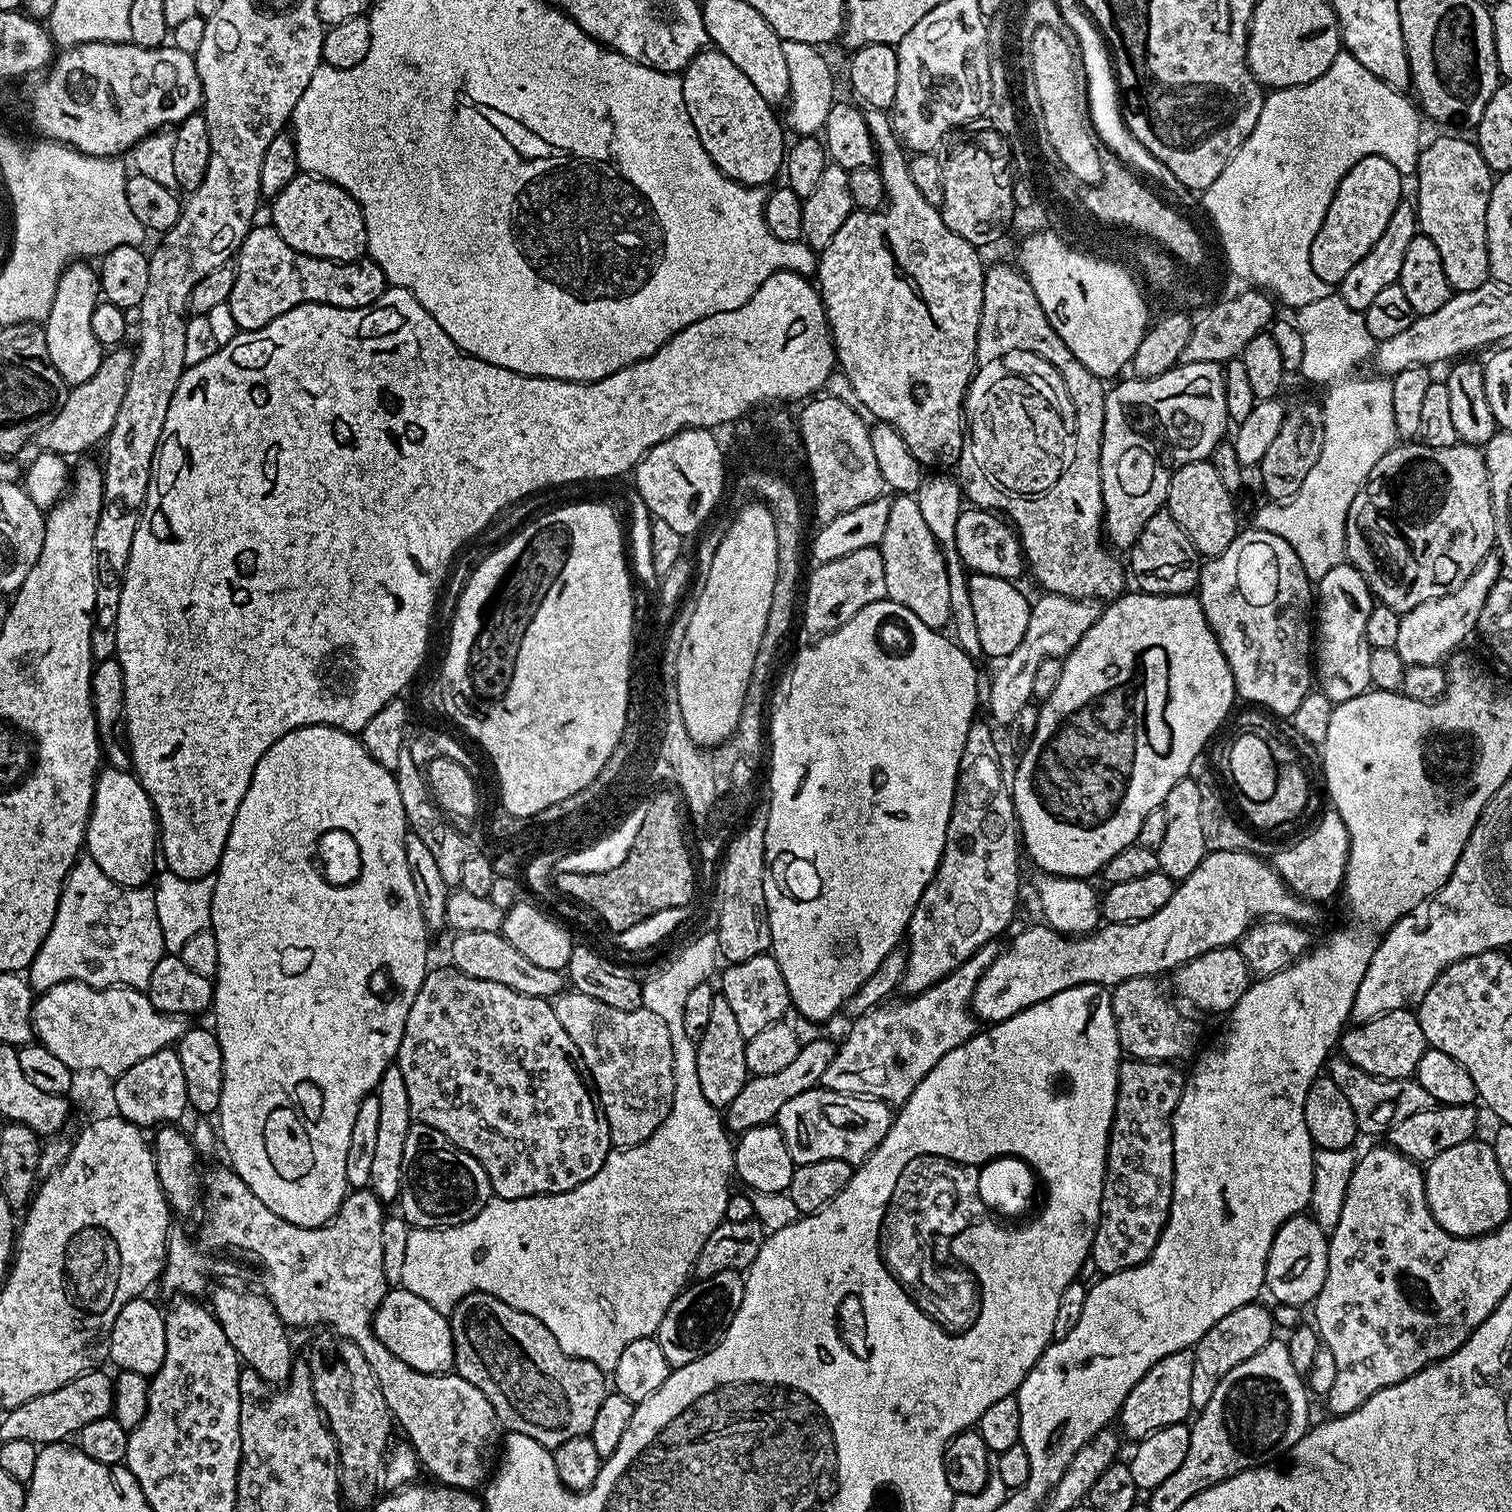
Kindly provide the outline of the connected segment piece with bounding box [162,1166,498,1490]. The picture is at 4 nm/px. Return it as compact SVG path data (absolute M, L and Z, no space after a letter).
M224 1166L210 1169L208 1177L203 1177L202 1212L203 1208L204 1225L200 1228L200 1237L197 1240L191 1240L184 1232L173 1231L169 1235L168 1255L164 1257L162 1273L162 1285L164 1284L166 1291L181 1292L179 1295L184 1298L200 1298L204 1291L207 1293L208 1271L212 1268L212 1255L215 1252L220 1256L228 1255L230 1259L260 1272L259 1291L267 1296L285 1325L293 1329L304 1328L307 1324L330 1326L331 1331L358 1345L366 1362L370 1362L370 1370L374 1370L374 1378L378 1378L382 1398L386 1398L393 1421L398 1425L399 1431L401 1428L408 1435L406 1440L415 1459L419 1463L421 1460L440 1479L437 1481L441 1485L461 1490L476 1490L476 1487L479 1489L489 1479L493 1471L492 1455L496 1452L498 1421L494 1406L490 1406L486 1394L482 1394L478 1386L470 1386L470 1382L458 1375L419 1372L406 1366L406 1362L390 1354L390 1350L386 1350L386 1346L382 1346L382 1342L378 1342L374 1334L372 1320L376 1317L378 1306L384 1293L389 1291L390 1285L382 1270L385 1205L371 1190L349 1191L329 1223L318 1228L299 1228L297 1224L286 1222L286 1218L276 1216L274 1210L267 1208L252 1193L250 1186L242 1182L238 1173L233 1172L231 1167Z

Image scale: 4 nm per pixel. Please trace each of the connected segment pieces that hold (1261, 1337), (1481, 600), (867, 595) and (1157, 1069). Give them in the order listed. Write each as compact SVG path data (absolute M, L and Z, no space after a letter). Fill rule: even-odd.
M1253 1302L1246 1306L1238 1306L1238 1310L1230 1310L1226 1318L1214 1322L1210 1330L1206 1330L1197 1344L1194 1345L1194 1375L1190 1378L1190 1402L1193 1409L1204 1408L1214 1398L1214 1390L1218 1390L1218 1382L1234 1370L1234 1366L1242 1366L1246 1358L1254 1358L1262 1346L1274 1339L1272 1332L1272 1316L1260 1305Z
M1489 554L1482 562L1478 562L1474 574L1470 574L1470 578L1466 578L1466 582L1458 586L1458 590L1442 598L1434 598L1434 602L1422 602L1422 606L1414 606L1414 610L1403 613L1398 626L1395 650L1405 666L1430 666L1447 661L1459 649L1456 647L1468 635L1476 632L1476 623L1482 614L1482 606L1486 606L1490 590L1494 590L1501 578L1502 561L1499 555Z
M879 547L854 550L852 554L825 560L815 567L809 576L807 573L806 587L802 592L802 616L804 612L805 626L816 632L812 634L833 632L835 628L841 628L847 620L854 618L854 614L858 614L858 610L870 606L870 602L883 600L888 595L886 562Z
M1124 1058L1120 1061L1118 1070L1118 1086L1116 1087L1116 1114L1112 1117L1112 1130L1108 1134L1108 1166L1104 1169L1104 1189L1102 1190L1102 1202L1100 1203L1100 1224L1092 1239L1090 1264L1097 1268L1097 1273L1109 1276L1115 1272L1121 1272L1127 1268L1136 1268L1144 1259L1152 1253L1162 1230L1168 1221L1170 1206L1172 1205L1172 1183L1174 1182L1174 1138L1172 1137L1172 1115L1178 1106L1178 1098L1184 1089L1185 1077L1175 1063L1161 1062L1158 1060L1133 1060Z

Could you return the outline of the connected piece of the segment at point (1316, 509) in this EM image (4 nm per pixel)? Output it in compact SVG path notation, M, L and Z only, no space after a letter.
M1369 378L1364 384L1334 384L1327 392L1328 397L1322 400L1322 454L1318 454L1314 470L1306 474L1306 482L1302 482L1302 490L1298 490L1293 500L1264 502L1254 520L1255 527L1278 534L1282 542L1290 542L1294 554L1298 554L1298 562L1302 562L1302 570L1306 570L1313 582L1319 582L1345 559L1344 523L1350 502L1354 502L1360 488L1368 481L1370 470L1392 451L1398 440L1392 386L1387 379Z

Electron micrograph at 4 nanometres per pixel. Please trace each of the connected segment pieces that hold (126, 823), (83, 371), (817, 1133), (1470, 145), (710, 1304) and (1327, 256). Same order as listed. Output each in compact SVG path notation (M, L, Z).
M92 812L88 815L86 852L98 862L98 870L123 888L142 888L153 879L158 864L158 825L156 812Z
M72 262L58 278L57 292L47 320L42 327L46 334L46 350L54 370L64 380L65 385L75 386L86 382L98 370L102 359L102 346L94 338L90 327L90 317L94 314L98 297L101 295L100 281L95 267L88 262Z
M817 1086L784 1103L782 1110L778 1110L774 1123L786 1142L786 1150L790 1150L793 1165L822 1162L822 1158L838 1158L845 1160L847 1164L859 1166L880 1145L882 1138L886 1138L893 1119L893 1109L883 1100L873 1100L870 1096L851 1096L845 1092Z
M1440 136L1432 145L1425 147L1420 153L1420 159L1416 161L1416 171L1414 173L1414 181L1416 180L1416 200L1414 199L1414 207L1416 210L1416 219L1418 221L1419 231L1426 238L1430 238L1430 242L1434 242L1434 246L1438 249L1438 254L1442 257L1442 270L1446 270L1446 282L1449 289L1453 293L1465 292L1466 290L1478 290L1478 286L1482 286L1490 279L1488 270L1488 239L1486 238L1486 210L1490 202L1490 194L1492 193L1492 185L1494 183L1494 173L1489 168L1488 163L1482 158L1479 148L1471 139L1463 140L1460 136Z
M722 1270L722 1274L710 1274L710 1278L689 1283L684 1291L666 1310L658 1326L655 1340L666 1354L669 1369L681 1368L706 1354L724 1337L738 1306L742 1306L744 1276L734 1270Z
M1367 156L1362 158L1342 178L1330 206L1326 210L1326 218L1322 218L1322 226L1318 234L1314 234L1314 242L1310 246L1310 266L1322 282L1339 286L1342 278L1350 274L1353 266L1358 266L1366 254L1382 238L1382 230L1386 230L1386 222L1390 222L1390 214L1402 203L1400 196L1400 171L1384 156Z

